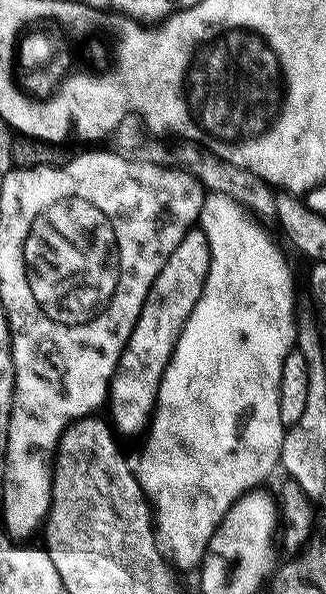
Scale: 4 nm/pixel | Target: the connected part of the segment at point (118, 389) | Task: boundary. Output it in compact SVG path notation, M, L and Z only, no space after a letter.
M194 227L187 235L183 235L179 247L171 251L171 259L163 263L163 271L159 271L139 311L139 319L123 347L117 370L113 373L113 382L109 384L107 410L109 409L112 428L118 434L140 434L152 418L165 368L199 295L203 295L208 274L207 235L199 227Z

